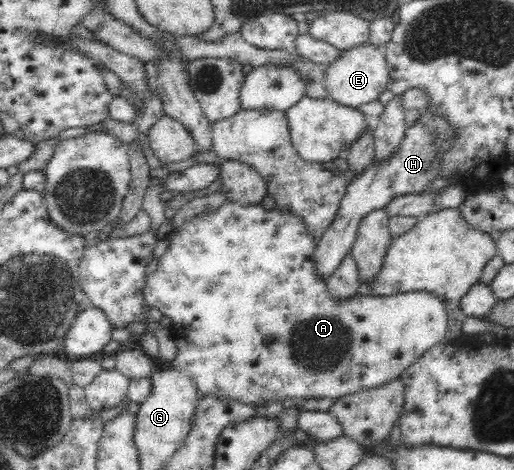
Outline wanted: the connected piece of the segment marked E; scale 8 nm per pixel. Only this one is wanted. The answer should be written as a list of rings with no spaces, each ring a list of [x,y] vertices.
[[[371,40],[358,43],[342,52],[325,66],[324,86],[327,88],[329,99],[355,108],[377,99],[386,89],[389,71],[386,65],[385,46],[373,44]]]

